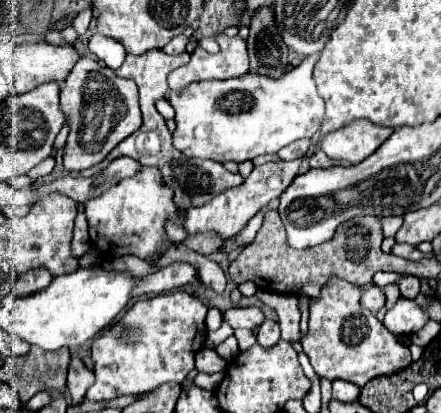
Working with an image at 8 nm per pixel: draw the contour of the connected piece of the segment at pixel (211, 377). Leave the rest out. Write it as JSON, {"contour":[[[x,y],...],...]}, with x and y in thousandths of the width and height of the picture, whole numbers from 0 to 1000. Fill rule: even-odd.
{"contour":[[[494,901],[494,906],[449,906],[444,915],[440,915],[440,930],[444,935],[458,935],[458,939],[467,939],[467,944],[490,944],[494,939],[494,930],[503,925],[503,915],[508,915],[508,901]]]}

